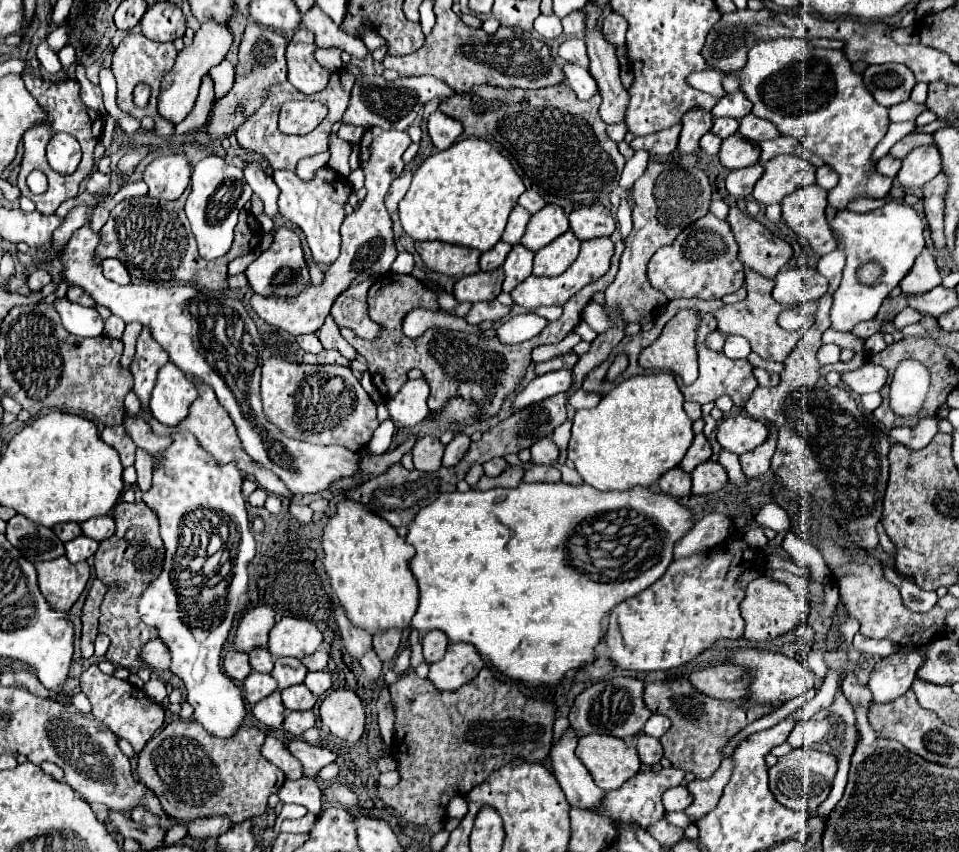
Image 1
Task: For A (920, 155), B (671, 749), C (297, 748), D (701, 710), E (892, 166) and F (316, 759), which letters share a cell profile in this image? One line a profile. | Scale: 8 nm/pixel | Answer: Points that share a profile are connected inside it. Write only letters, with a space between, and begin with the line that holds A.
A
B D
C F
E

